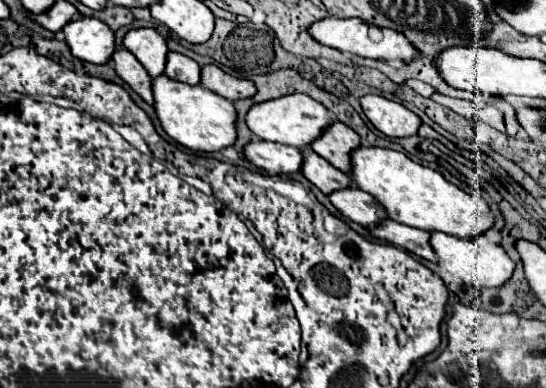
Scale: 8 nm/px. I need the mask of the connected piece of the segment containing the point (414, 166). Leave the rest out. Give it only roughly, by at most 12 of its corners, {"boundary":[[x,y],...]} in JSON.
{"boundary":[[359,147],[351,181],[387,215],[477,239],[495,225],[481,195],[401,151]]}

